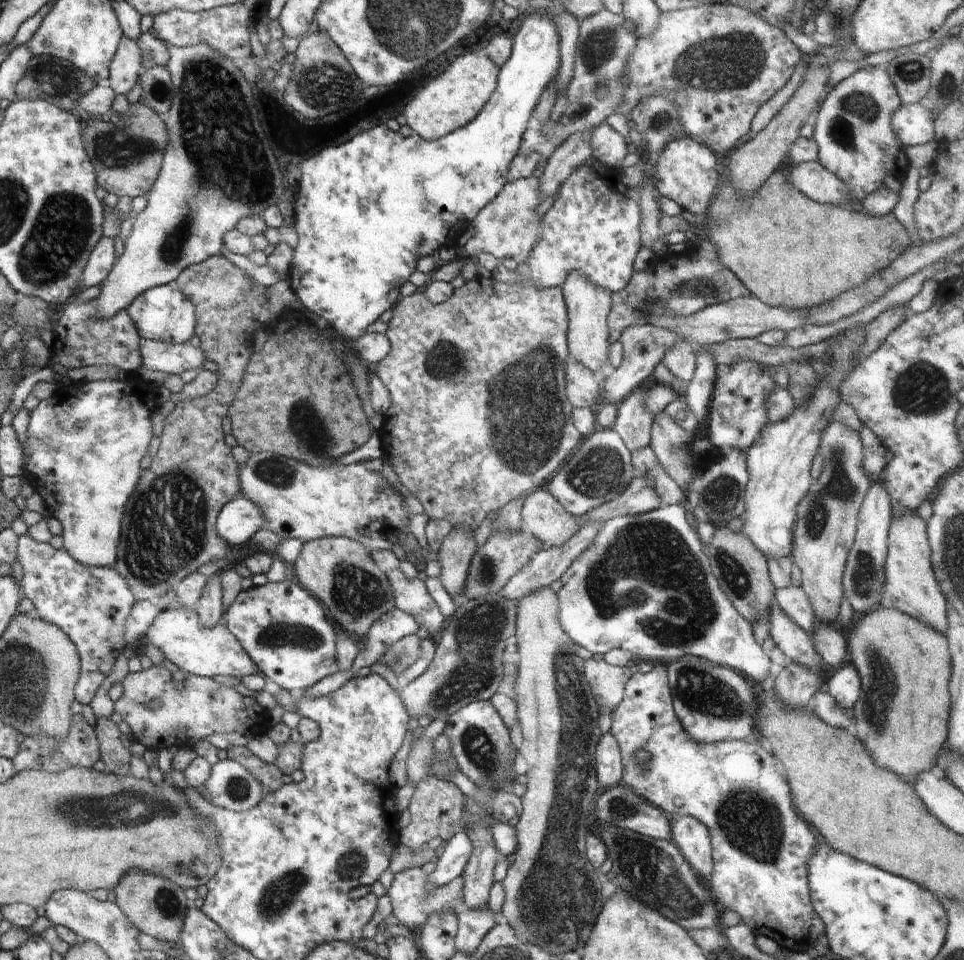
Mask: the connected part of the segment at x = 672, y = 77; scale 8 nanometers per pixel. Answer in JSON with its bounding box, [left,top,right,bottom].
[615,4,802,159]

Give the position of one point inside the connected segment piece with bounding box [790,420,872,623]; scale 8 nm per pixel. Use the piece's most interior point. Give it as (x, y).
(825, 528)

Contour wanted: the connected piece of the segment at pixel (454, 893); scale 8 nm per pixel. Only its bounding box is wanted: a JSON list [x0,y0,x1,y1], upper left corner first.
[387,867,467,933]

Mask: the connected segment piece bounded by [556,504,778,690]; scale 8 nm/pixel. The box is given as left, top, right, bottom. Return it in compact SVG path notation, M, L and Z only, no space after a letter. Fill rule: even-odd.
M662 504L641 515L614 517L603 523L594 542L561 576L562 588L556 593L560 602L560 626L572 641L592 654L622 649L653 664L692 655L731 668L742 676L750 676L758 686L770 690L778 669L770 661L769 652L756 642L751 622L722 592L712 574L696 526L688 524L686 511L686 505Z

